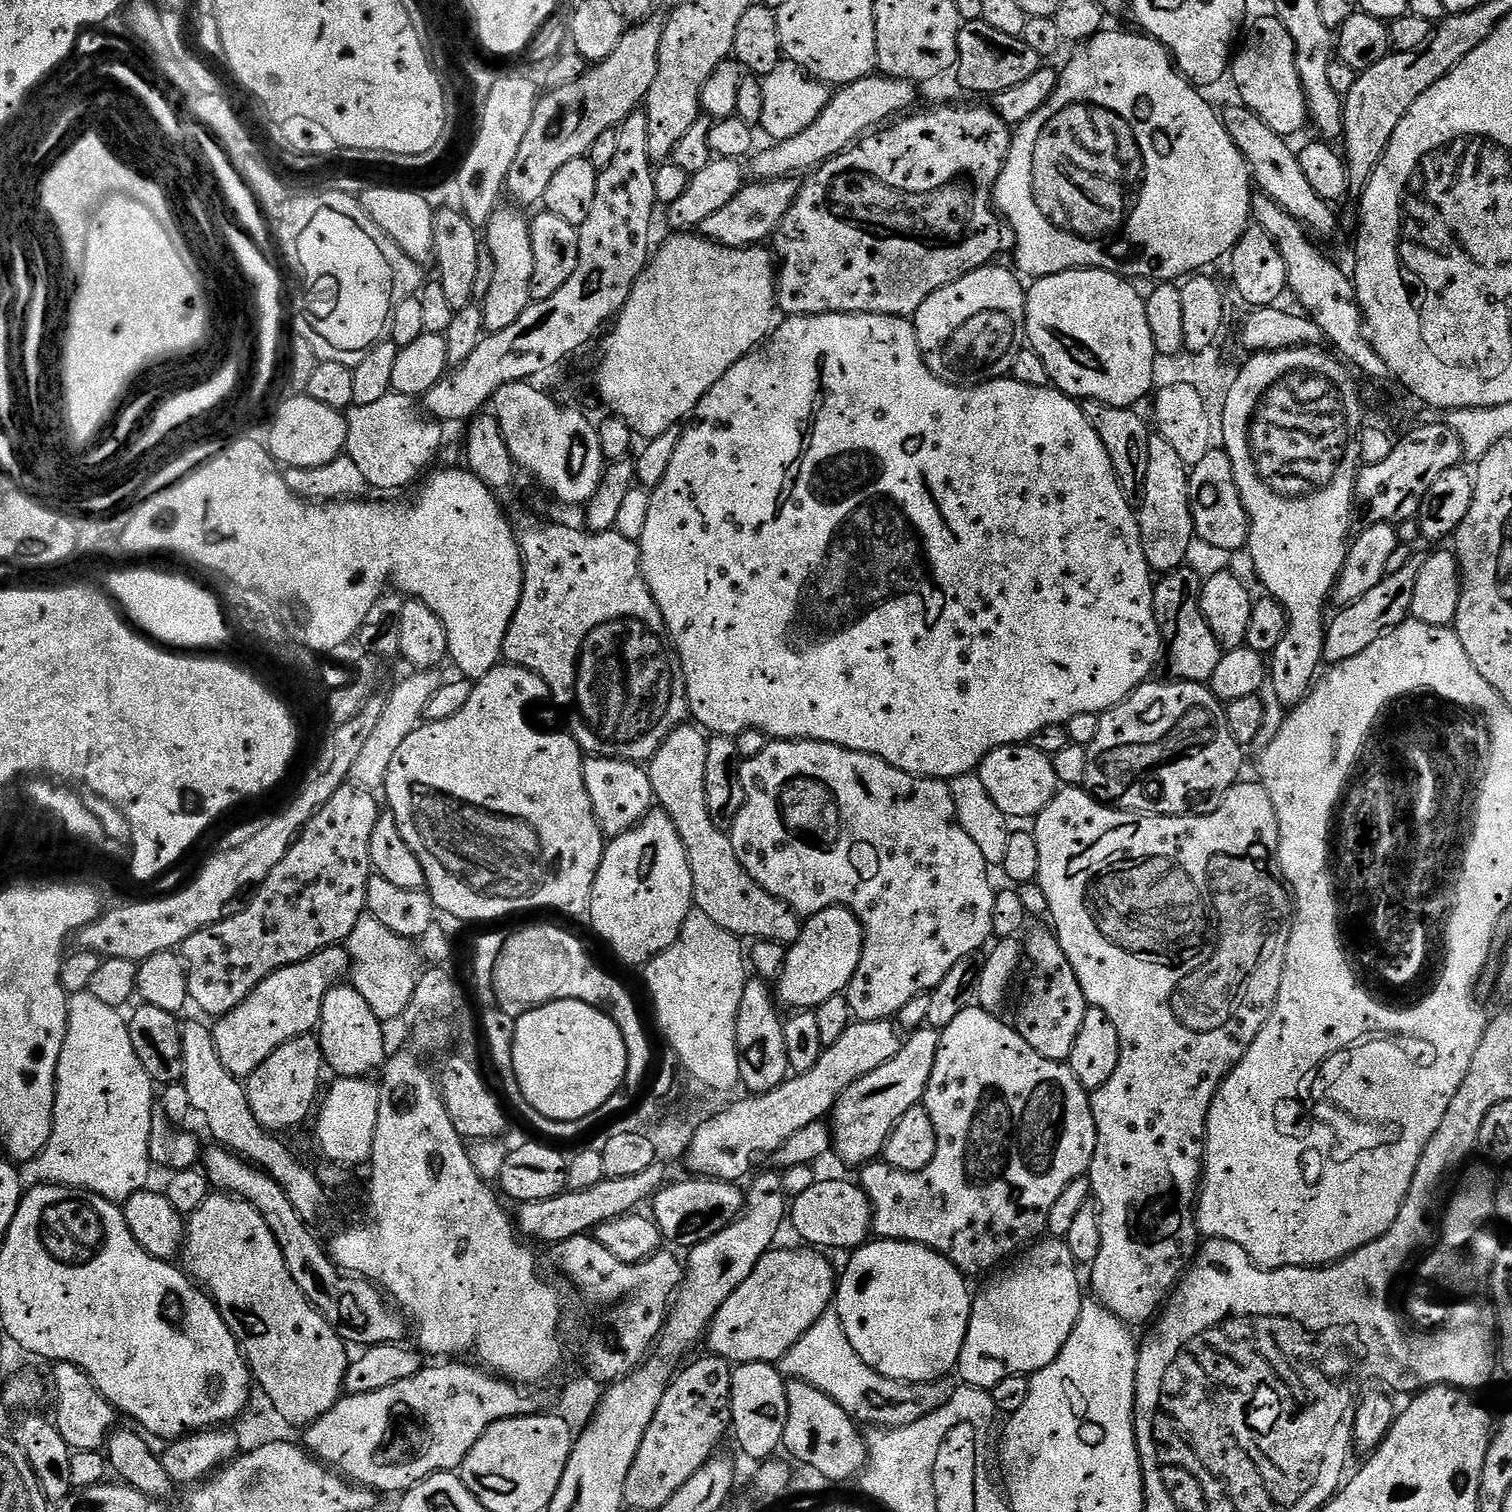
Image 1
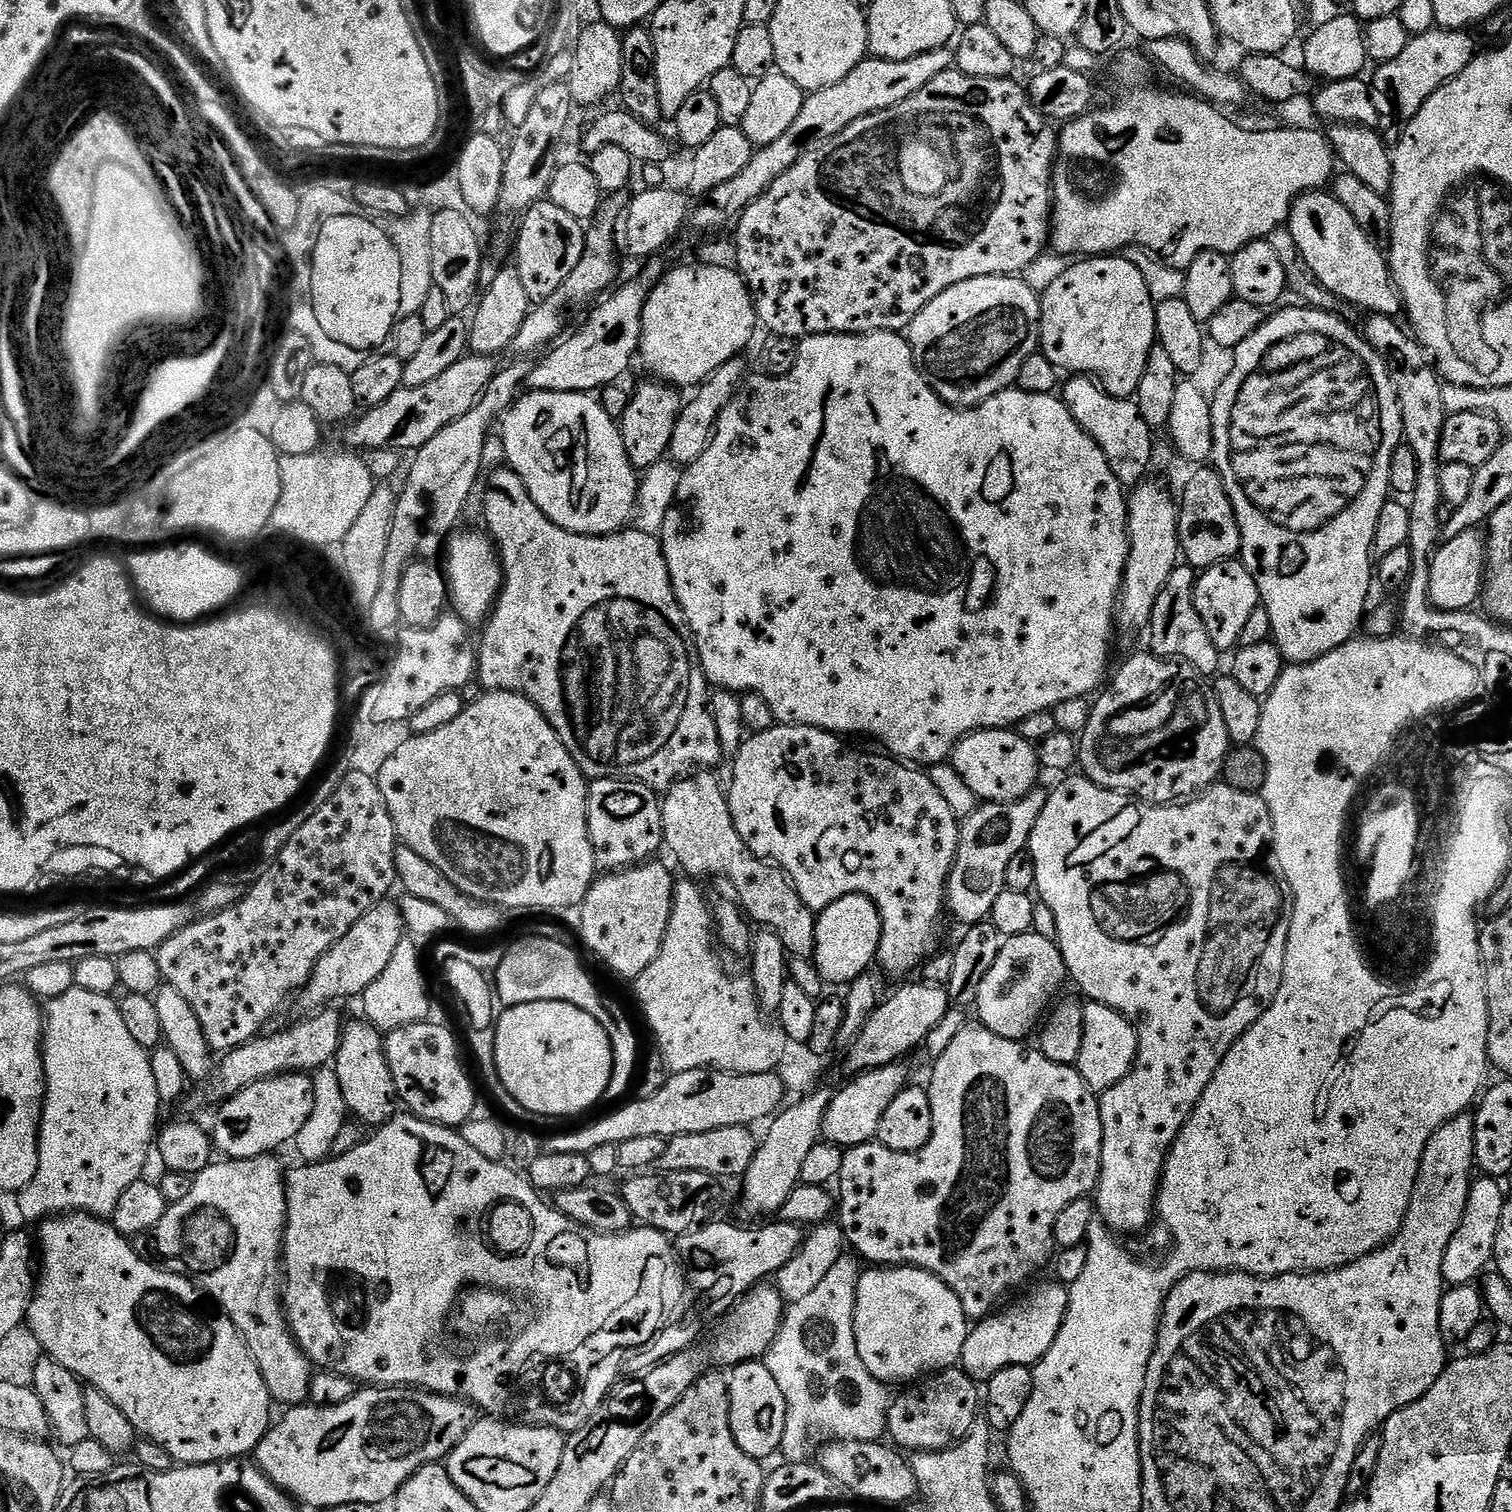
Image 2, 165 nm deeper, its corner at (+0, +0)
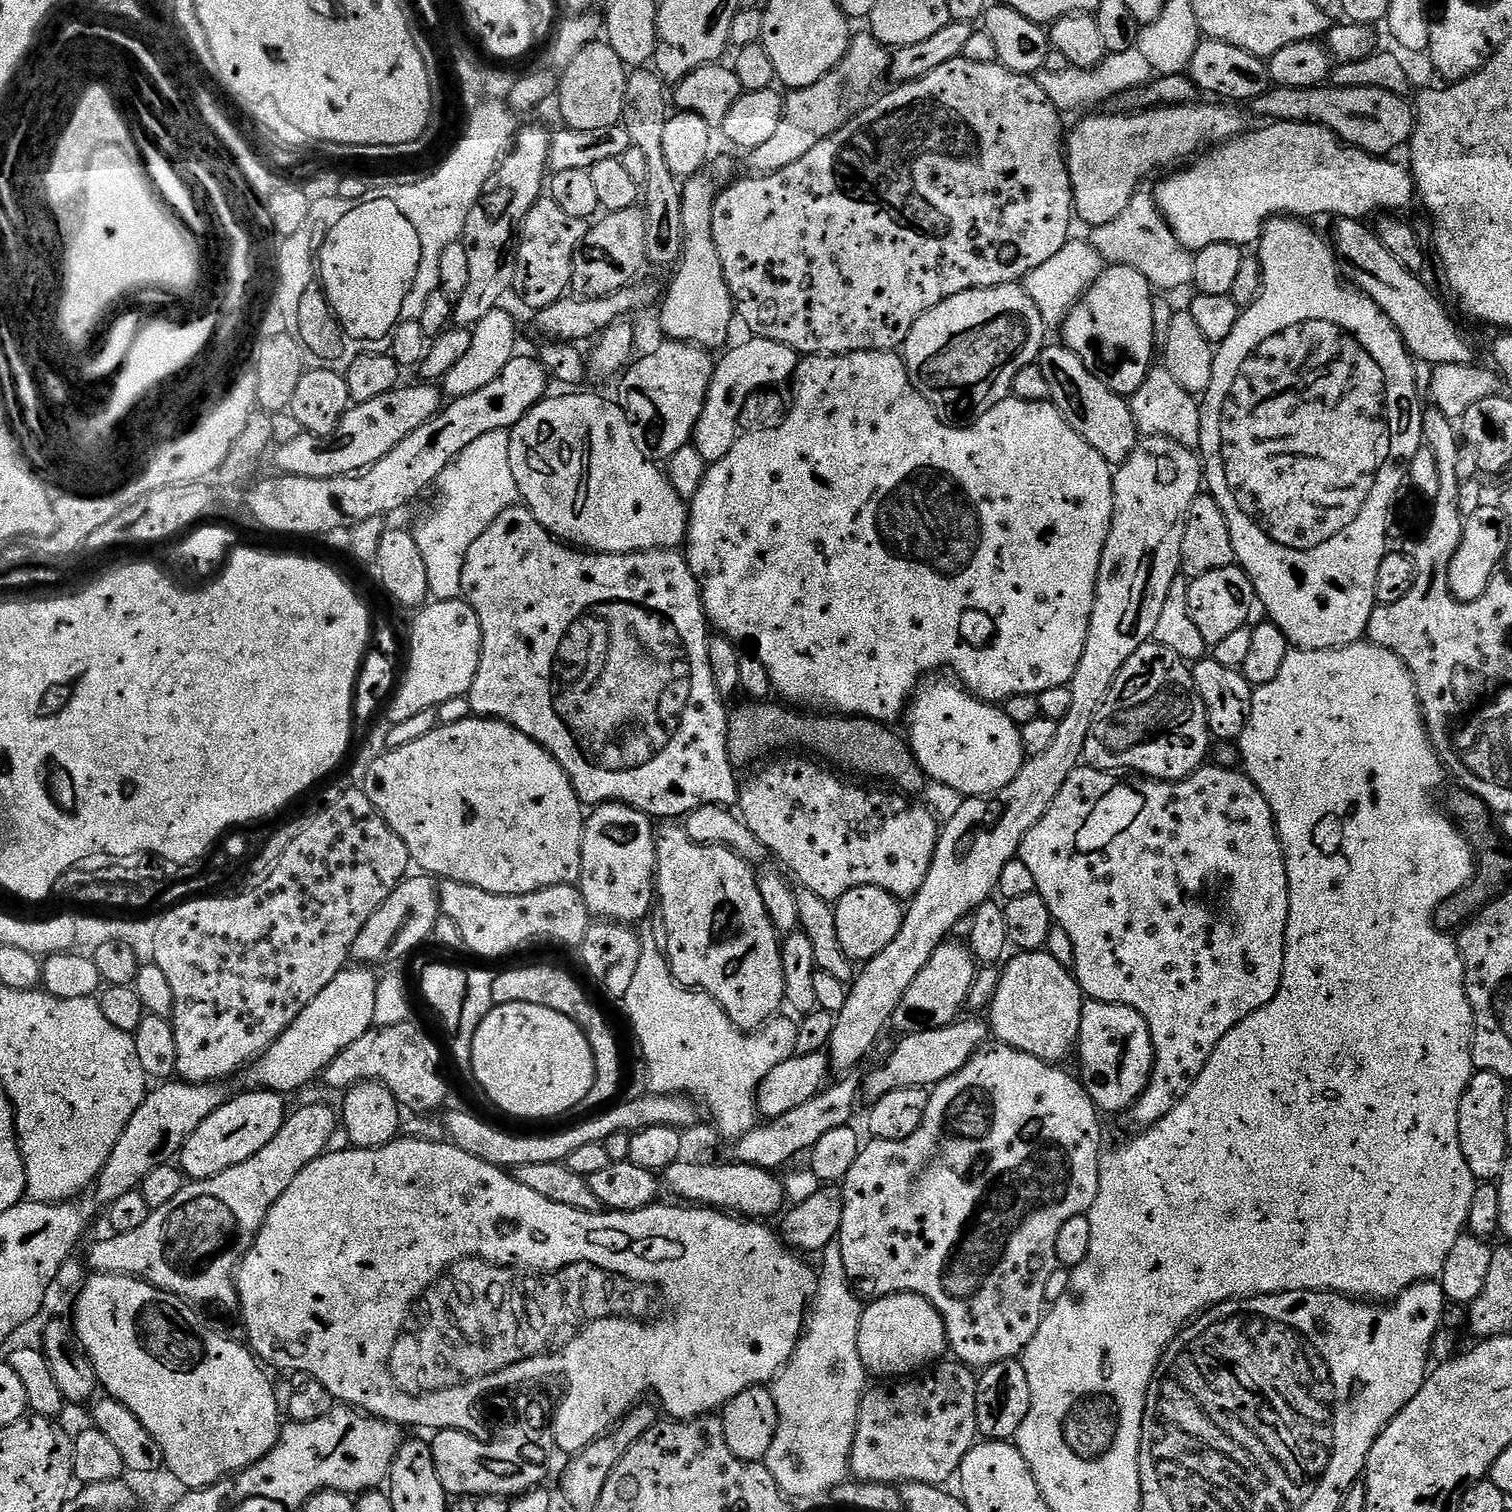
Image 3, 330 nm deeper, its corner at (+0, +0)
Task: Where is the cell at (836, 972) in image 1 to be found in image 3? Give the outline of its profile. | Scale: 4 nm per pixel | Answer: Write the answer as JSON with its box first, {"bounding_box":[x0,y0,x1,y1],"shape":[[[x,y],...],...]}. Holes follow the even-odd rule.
{"bounding_box":[835,884,905,962],"shape":[[[862,884],[845,891],[844,896],[835,901],[836,921],[838,922],[838,942],[842,942],[842,950],[853,962],[867,962],[873,960],[894,938],[898,938],[898,930],[904,922],[905,905],[897,897],[892,896],[886,890],[878,886]]]}

